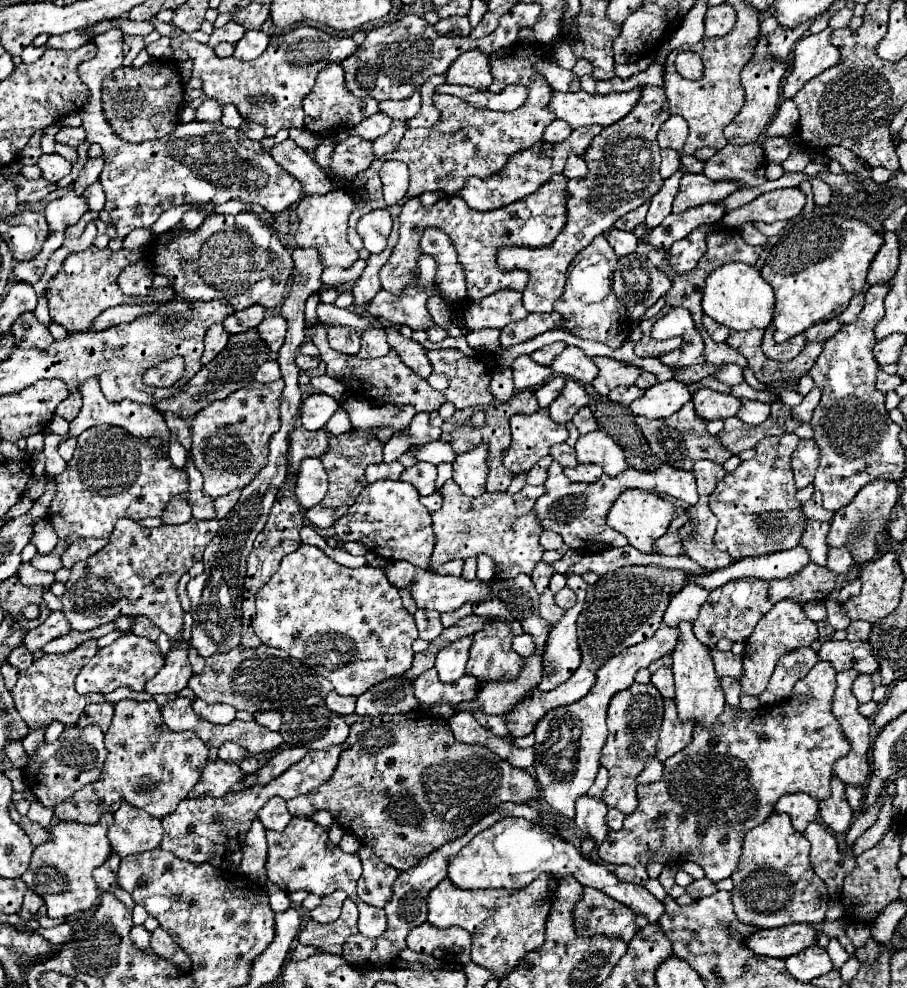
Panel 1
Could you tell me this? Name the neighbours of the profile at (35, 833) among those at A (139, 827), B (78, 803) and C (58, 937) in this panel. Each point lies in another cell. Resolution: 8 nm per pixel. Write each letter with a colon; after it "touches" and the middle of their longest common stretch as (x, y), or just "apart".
A: apart
B: apart
C: apart

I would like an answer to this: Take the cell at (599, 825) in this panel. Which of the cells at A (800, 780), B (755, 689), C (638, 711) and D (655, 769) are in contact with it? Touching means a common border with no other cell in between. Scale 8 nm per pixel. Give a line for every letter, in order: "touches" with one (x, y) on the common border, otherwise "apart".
A: touches (604, 838)
B: apart
C: touches (604, 802)
D: apart

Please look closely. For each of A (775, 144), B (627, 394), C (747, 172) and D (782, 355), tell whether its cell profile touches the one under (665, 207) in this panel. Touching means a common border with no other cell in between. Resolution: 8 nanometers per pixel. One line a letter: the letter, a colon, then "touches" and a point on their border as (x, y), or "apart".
A: apart
B: apart
C: apart
D: apart

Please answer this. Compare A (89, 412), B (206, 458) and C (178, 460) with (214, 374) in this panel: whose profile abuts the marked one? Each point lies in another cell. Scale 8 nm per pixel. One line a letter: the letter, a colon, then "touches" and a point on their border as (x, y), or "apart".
A: touches (157, 409)
B: touches (222, 399)
C: apart

